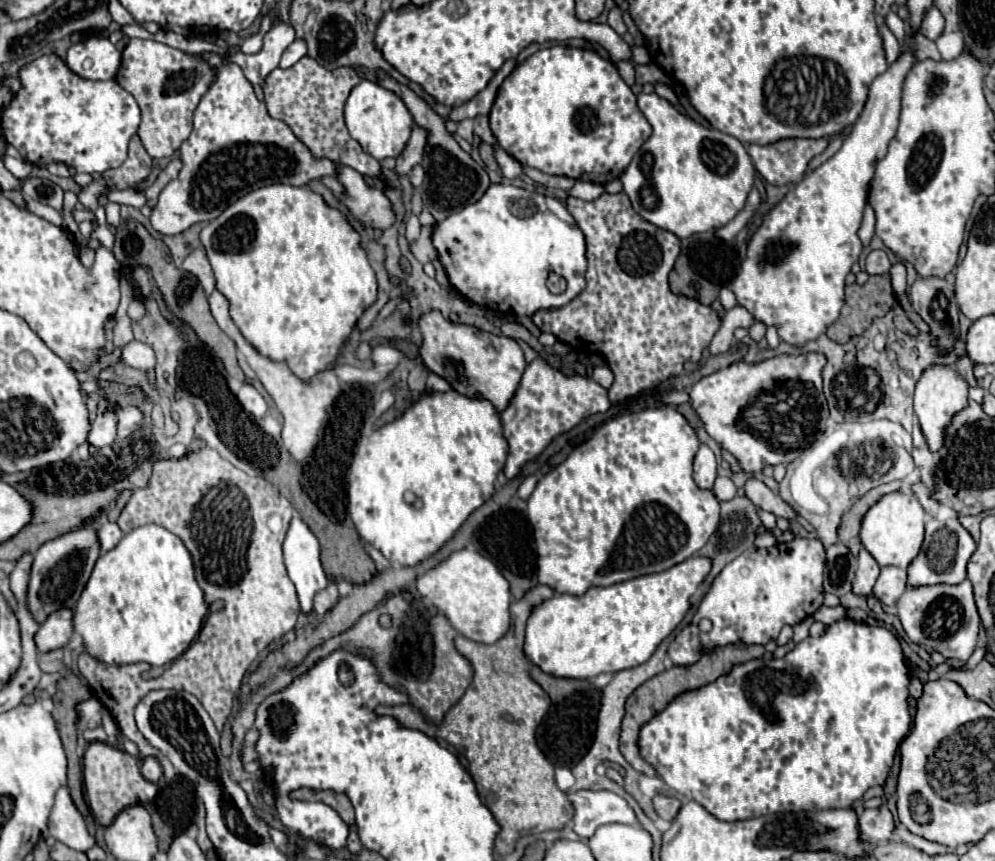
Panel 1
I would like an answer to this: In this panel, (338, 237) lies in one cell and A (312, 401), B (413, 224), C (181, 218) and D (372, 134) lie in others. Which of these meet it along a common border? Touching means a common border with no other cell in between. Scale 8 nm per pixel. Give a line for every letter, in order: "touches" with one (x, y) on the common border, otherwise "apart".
A: touches (256, 347)
B: apart
C: touches (252, 191)
D: apart

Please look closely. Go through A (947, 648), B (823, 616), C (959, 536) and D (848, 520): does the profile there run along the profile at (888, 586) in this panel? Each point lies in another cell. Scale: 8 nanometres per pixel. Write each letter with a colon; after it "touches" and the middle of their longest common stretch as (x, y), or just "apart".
A: touches (899, 597)
B: apart
C: touches (906, 577)
D: apart

